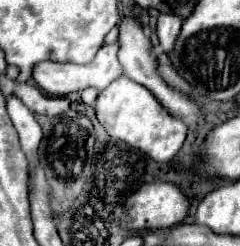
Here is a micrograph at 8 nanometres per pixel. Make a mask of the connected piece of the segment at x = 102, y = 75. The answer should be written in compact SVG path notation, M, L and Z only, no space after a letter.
M118 43L112 45L104 45L94 61L90 61L88 65L76 65L76 63L56 63L56 61L42 61L40 65L36 65L36 69L32 69L32 79L34 83L52 97L64 97L68 93L76 93L82 91L86 87L96 87L96 89L106 89L114 79L118 79L122 75L122 65L118 63Z

